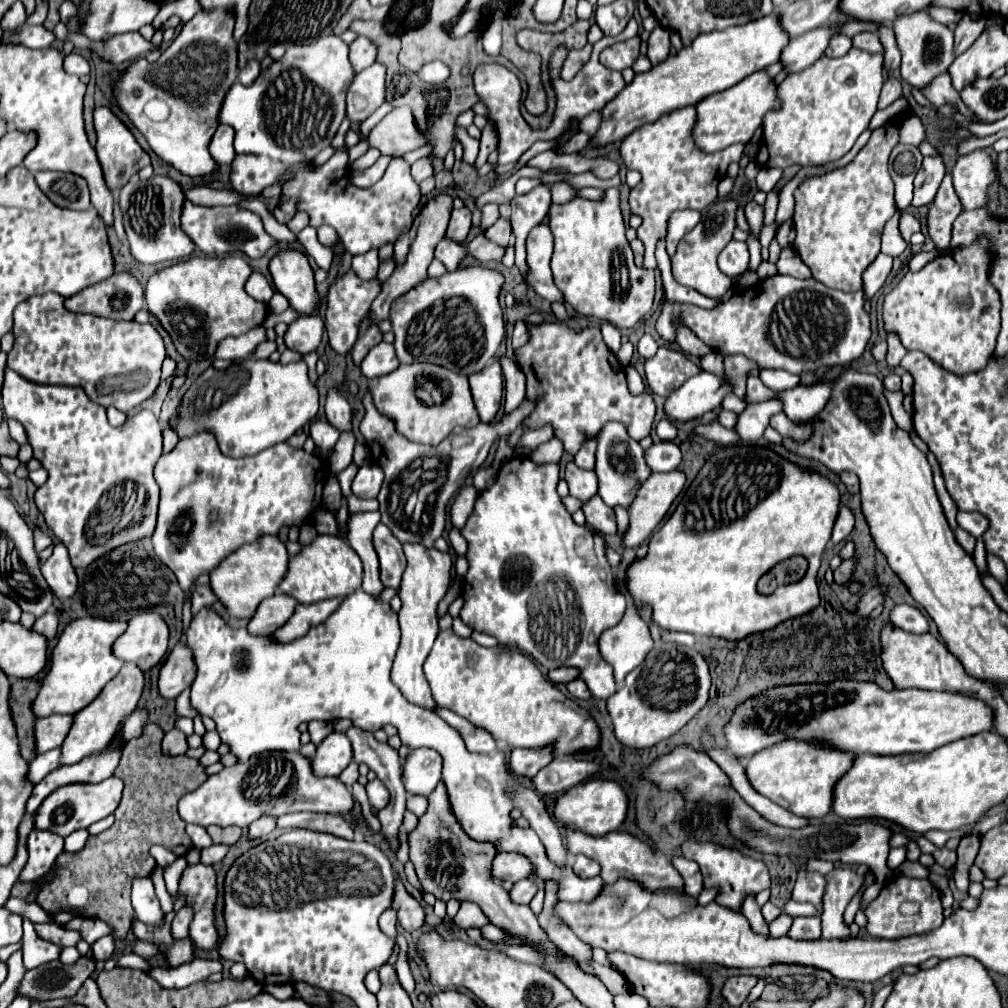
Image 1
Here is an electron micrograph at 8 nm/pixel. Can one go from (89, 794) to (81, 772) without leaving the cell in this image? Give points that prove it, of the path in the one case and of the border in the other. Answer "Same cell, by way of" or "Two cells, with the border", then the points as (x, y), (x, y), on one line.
Two cells, with the border (33, 815), (44, 802), (44, 799), (47, 799), (48, 795), (51, 795), (54, 791), (61, 790), (65, 786), (101, 783), (113, 776)

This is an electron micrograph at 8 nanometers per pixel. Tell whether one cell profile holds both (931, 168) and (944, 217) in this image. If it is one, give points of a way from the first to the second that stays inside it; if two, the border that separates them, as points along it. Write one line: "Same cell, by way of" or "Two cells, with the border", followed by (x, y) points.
Two cells, with the border (929, 206), (933, 204), (938, 189), (940, 188), (943, 178), (946, 174)

